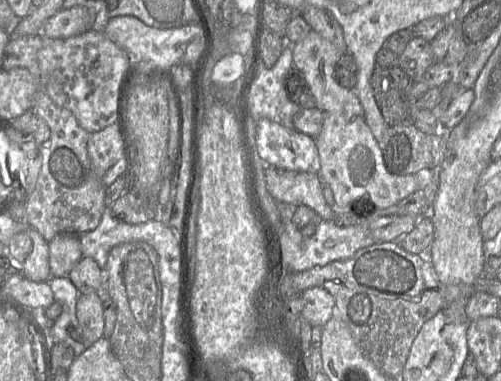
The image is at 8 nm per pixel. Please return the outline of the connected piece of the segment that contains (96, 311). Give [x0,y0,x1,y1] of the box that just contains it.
[76,293,104,348]

